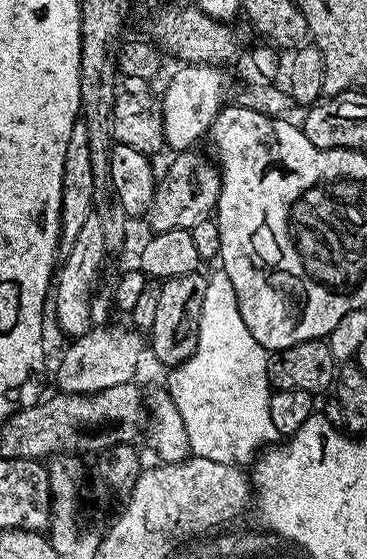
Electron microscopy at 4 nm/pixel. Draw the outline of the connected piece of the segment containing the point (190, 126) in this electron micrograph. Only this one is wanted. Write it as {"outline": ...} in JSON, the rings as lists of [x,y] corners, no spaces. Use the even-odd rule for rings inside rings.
{"outline":[[[185,64],[168,81],[164,97],[159,98],[164,116],[164,144],[172,151],[188,151],[200,136],[212,128],[214,119],[225,108],[223,68],[214,65]],[[192,145],[192,146],[191,146]]]}

